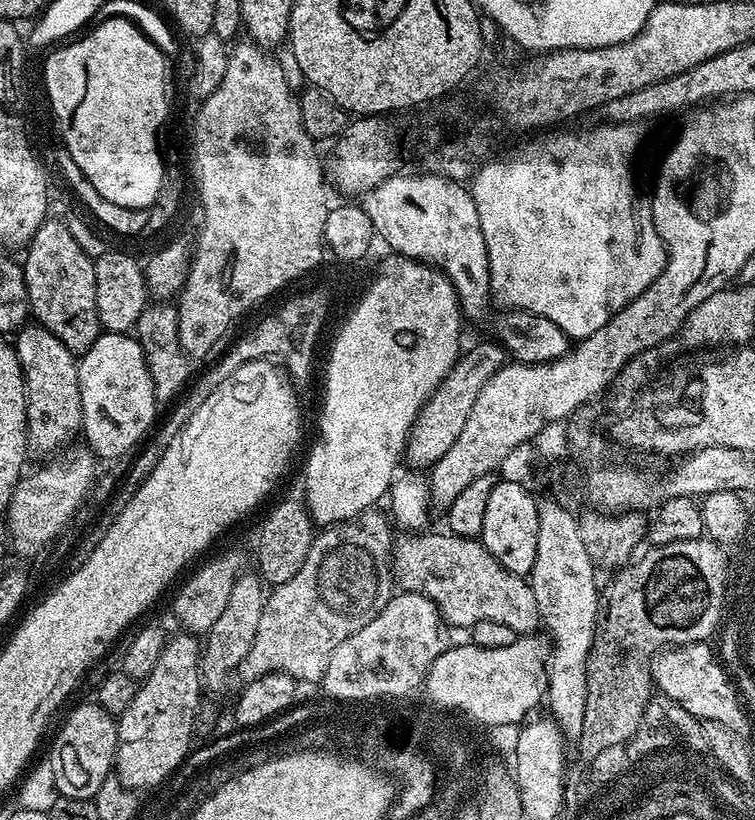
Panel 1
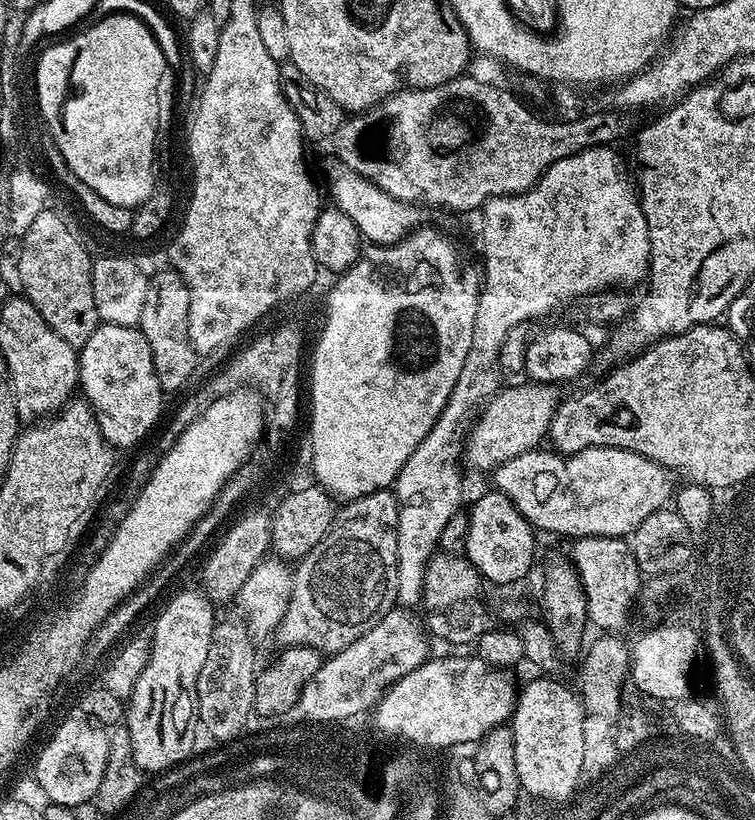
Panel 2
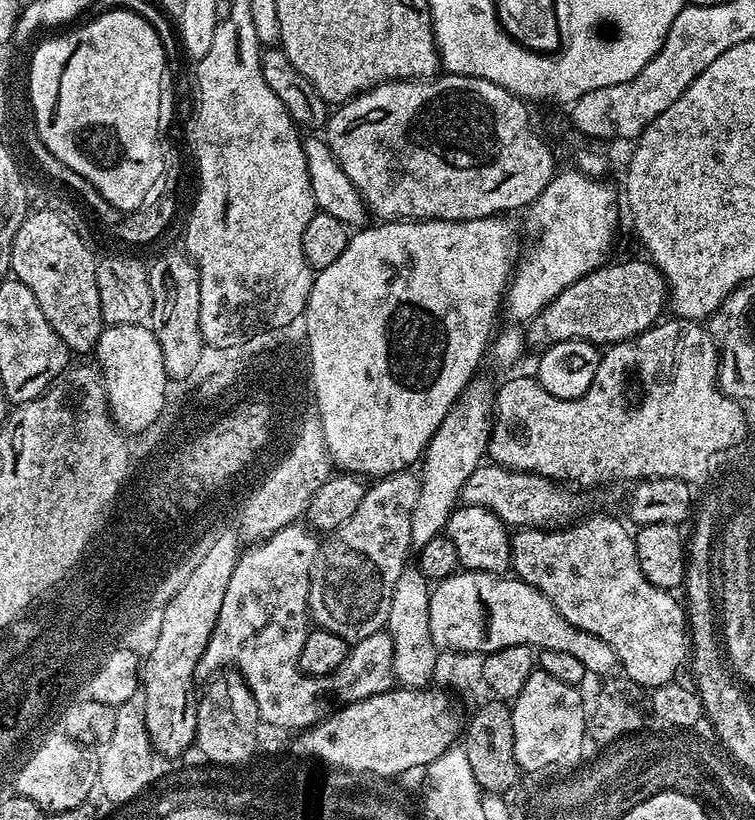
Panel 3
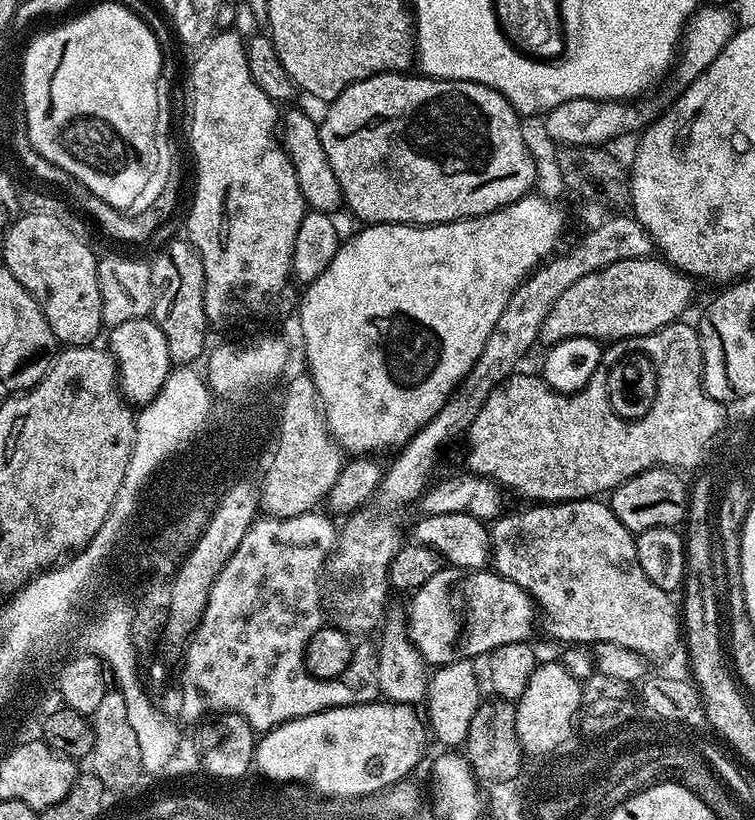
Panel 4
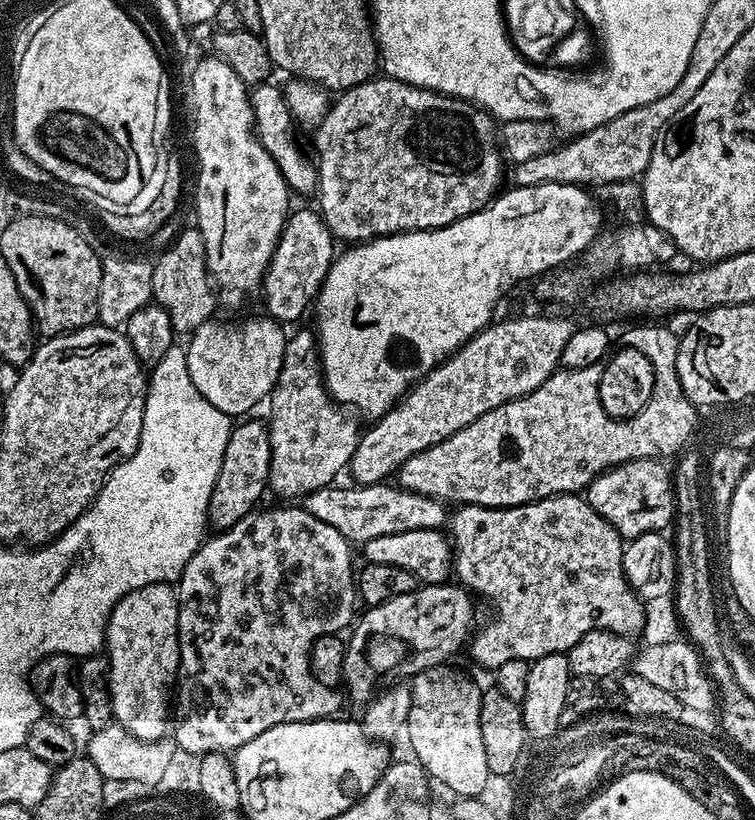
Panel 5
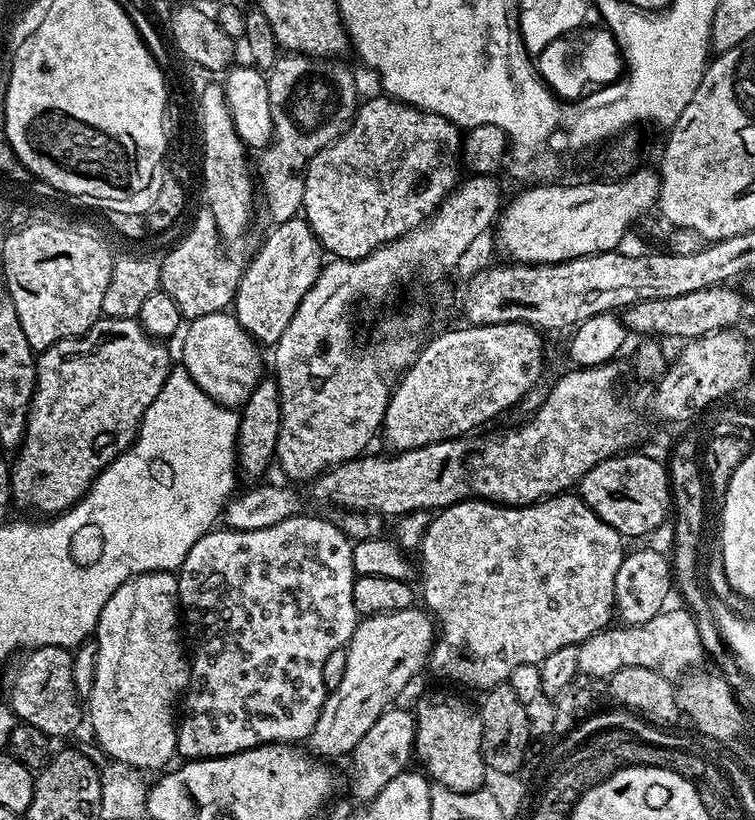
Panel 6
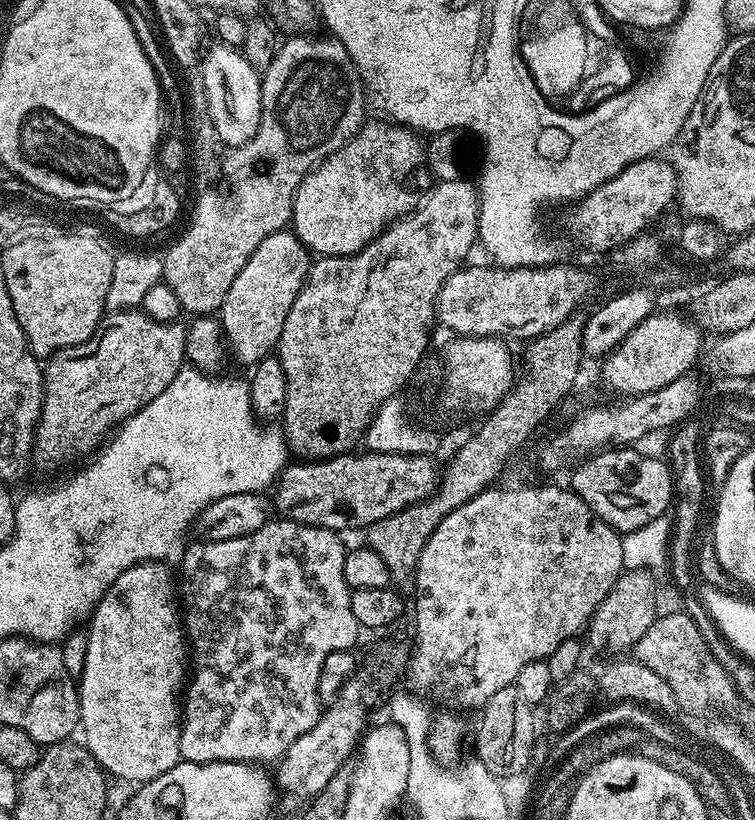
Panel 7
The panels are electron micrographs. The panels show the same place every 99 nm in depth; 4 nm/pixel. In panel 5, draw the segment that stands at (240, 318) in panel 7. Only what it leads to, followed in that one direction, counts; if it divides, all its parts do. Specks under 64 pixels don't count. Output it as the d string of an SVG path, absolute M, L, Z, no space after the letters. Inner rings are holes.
M315 207L300 208L297 212L295 209L284 223L280 241L264 276L262 301L268 307L265 308L267 315L273 320L287 322L298 319L307 308L309 311L337 252L337 241L319 211Z

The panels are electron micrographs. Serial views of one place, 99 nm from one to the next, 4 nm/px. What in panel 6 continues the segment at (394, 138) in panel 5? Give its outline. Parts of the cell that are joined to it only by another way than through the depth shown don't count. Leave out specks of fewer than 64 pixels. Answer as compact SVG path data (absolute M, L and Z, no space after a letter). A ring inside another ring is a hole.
M379 95L365 104L363 101L344 133L325 146L304 170L303 219L308 221L325 253L338 260L361 260L383 244L394 242L419 228L462 176L458 163L462 132L457 125L433 112L411 108L400 100Z

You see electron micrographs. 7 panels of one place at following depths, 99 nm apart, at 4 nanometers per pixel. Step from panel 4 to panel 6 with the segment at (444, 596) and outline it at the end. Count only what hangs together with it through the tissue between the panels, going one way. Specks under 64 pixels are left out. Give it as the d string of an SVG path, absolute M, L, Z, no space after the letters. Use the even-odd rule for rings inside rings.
M420 606L363 617L346 645L346 670L342 670L338 686L325 695L310 737L311 751L321 752L316 753L321 757L347 757L353 752L362 742L362 734L399 701L396 699L420 668L422 672L437 635L431 615Z

